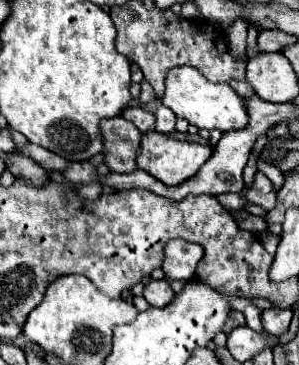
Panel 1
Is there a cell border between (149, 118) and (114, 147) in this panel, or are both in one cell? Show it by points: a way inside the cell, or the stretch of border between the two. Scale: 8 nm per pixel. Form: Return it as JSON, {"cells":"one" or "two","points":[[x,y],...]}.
{"cells":"two","points":[[122,115],[125,119],[127,119],[127,121],[130,121],[133,125],[135,125],[135,127],[137,127],[137,129],[142,134]]}

